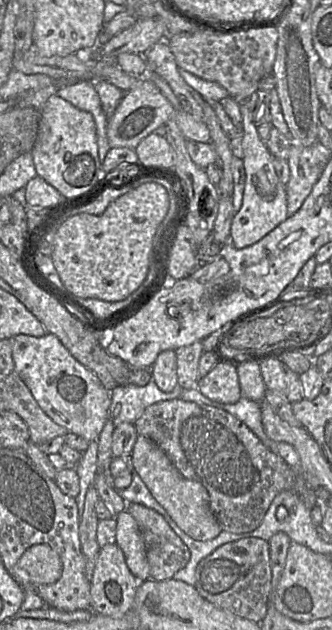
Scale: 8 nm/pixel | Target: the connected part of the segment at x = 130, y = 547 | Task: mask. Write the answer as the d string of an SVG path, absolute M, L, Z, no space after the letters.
M127 509L115 516L115 519L115 543L123 551L129 570L139 582L151 579L146 545L137 522Z

